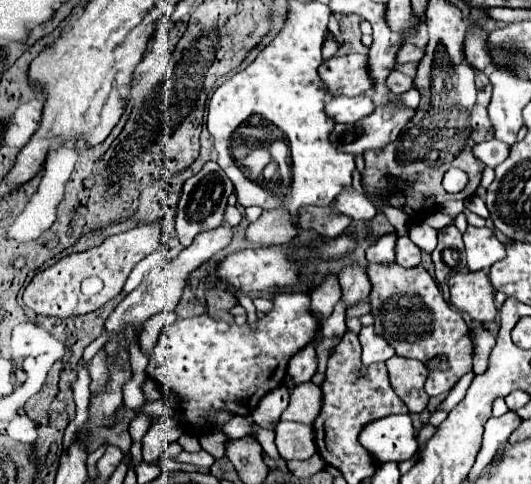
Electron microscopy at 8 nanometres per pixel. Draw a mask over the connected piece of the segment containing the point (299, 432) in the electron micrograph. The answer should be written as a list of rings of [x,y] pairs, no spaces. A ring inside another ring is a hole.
[[[279,421],[275,443],[283,459],[309,459],[317,453],[313,427],[295,421]]]

